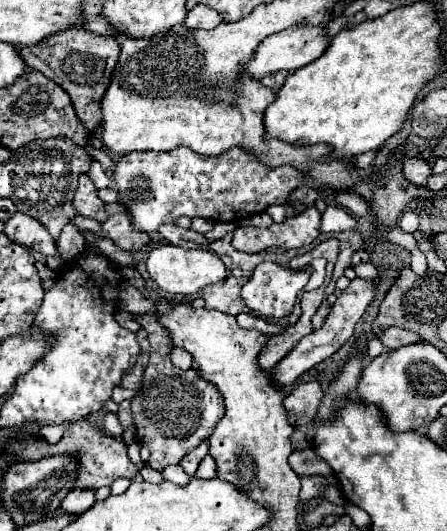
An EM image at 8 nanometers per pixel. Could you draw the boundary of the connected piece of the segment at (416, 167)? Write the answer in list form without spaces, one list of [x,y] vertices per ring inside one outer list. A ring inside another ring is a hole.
[[[403,157],[403,175],[415,185],[425,185],[427,177],[431,175],[431,167],[423,159]]]

